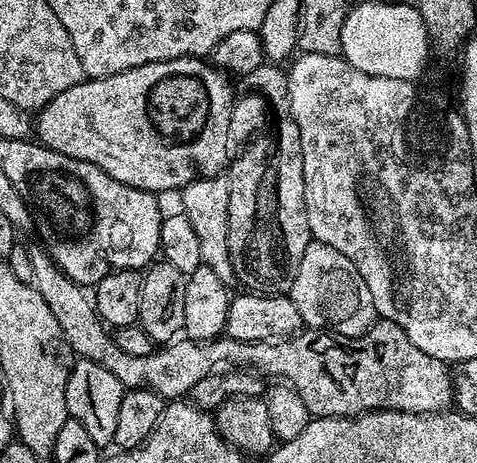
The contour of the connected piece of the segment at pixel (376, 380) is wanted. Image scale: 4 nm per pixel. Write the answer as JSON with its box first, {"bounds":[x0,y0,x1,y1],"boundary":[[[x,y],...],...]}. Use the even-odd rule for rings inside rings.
{"bounds":[26,244,454,418],"boundary":[[[32,244],[26,246],[29,263],[31,264],[31,280],[30,286],[36,288],[36,292],[40,292],[40,297],[44,300],[44,304],[48,304],[48,309],[52,311],[52,316],[56,316],[56,324],[60,324],[60,332],[64,332],[64,340],[68,340],[71,350],[79,359],[86,359],[95,364],[100,364],[106,368],[120,380],[120,384],[132,390],[151,390],[162,397],[163,400],[182,400],[193,391],[196,384],[200,384],[200,380],[204,380],[204,376],[212,376],[219,374],[221,370],[227,368],[237,368],[240,370],[253,370],[270,380],[281,380],[287,382],[292,388],[296,388],[296,392],[300,392],[300,400],[304,400],[304,408],[308,408],[308,412],[315,418],[348,418],[356,414],[366,414],[369,410],[403,410],[404,412],[412,412],[413,414],[440,414],[443,413],[453,403],[454,400],[454,380],[452,370],[447,363],[436,360],[436,356],[428,356],[428,352],[420,352],[420,348],[416,348],[416,344],[412,344],[412,340],[408,340],[408,332],[404,332],[404,328],[400,328],[400,324],[395,322],[387,322],[385,320],[375,321],[372,326],[360,335],[358,338],[343,338],[335,336],[330,332],[315,332],[313,329],[303,329],[301,332],[292,334],[288,338],[280,338],[268,342],[245,342],[244,340],[236,340],[235,338],[227,338],[219,336],[210,339],[209,342],[195,342],[194,339],[183,337],[181,340],[175,340],[159,345],[148,356],[128,356],[128,352],[123,352],[116,345],[113,333],[100,321],[98,309],[94,307],[91,295],[87,293],[78,283],[73,282],[64,271],[60,269],[55,262],[50,259],[50,253],[45,246],[41,244]]]}

